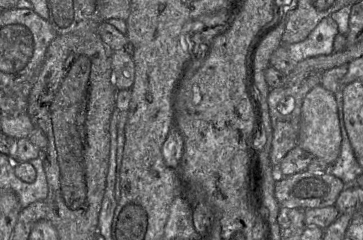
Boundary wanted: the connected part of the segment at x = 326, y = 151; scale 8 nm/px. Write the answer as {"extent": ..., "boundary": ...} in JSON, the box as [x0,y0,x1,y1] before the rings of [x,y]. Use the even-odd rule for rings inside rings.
{"extent":[297,84,341,166],"boundary":[[[319,84],[303,99],[297,145],[331,166],[339,156],[341,141],[335,93]]]}

